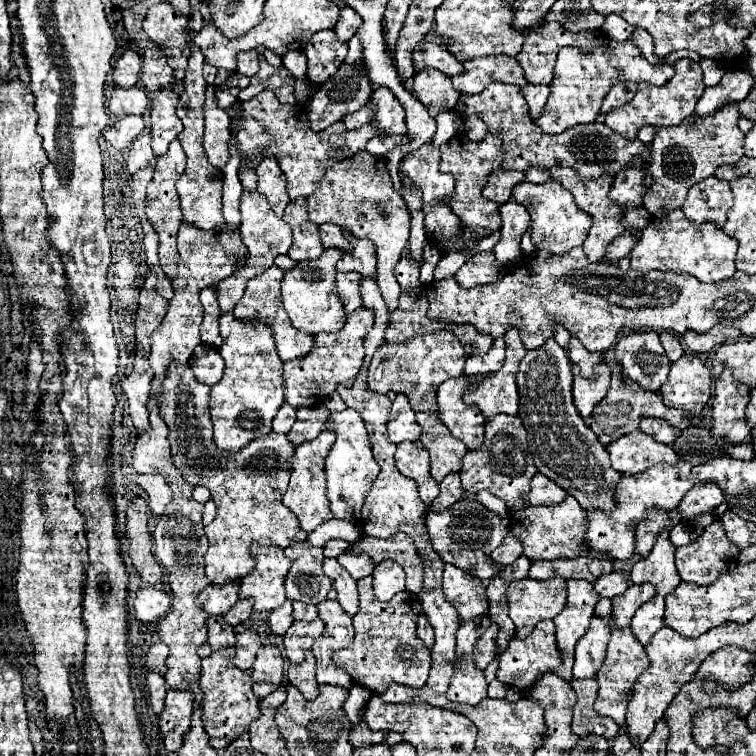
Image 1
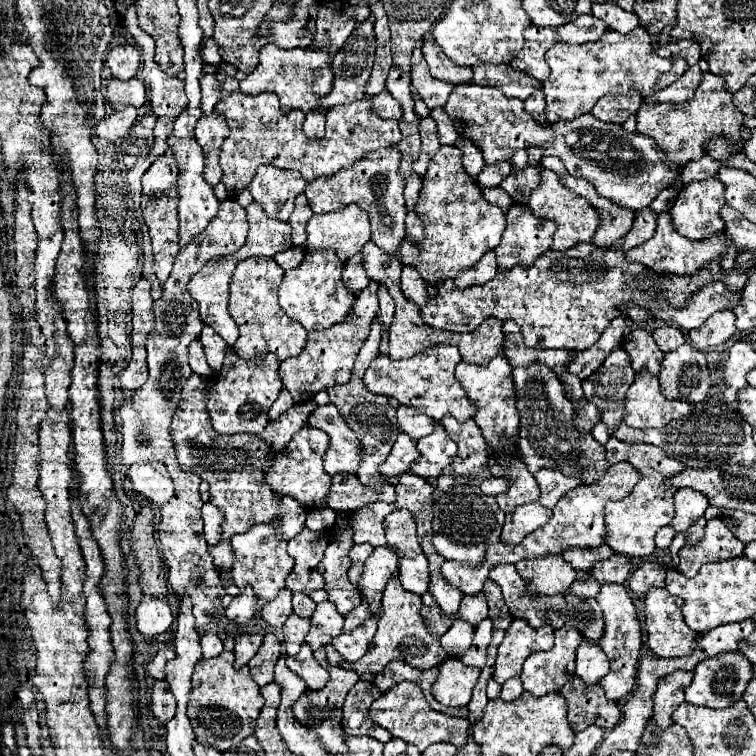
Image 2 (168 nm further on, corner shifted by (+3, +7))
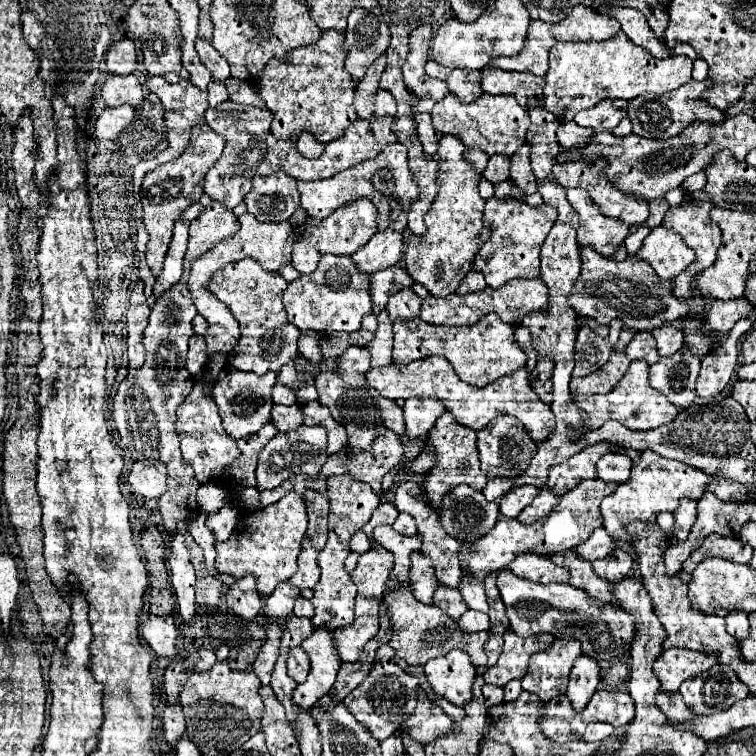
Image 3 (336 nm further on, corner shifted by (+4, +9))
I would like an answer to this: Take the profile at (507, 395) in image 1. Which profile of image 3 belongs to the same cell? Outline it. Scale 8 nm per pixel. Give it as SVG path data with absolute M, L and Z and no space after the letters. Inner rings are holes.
M498 416L490 422L490 426L478 432L480 468L490 480L492 478L508 478L508 480L516 478L518 474L522 474L522 470L528 468L536 450L538 450L536 442L528 436L522 422L518 422L518 418L514 416Z

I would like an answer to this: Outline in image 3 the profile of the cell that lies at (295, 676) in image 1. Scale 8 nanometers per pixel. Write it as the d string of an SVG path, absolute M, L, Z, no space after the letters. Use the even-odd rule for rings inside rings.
M298 646L292 648L288 654L288 676L294 678L296 682L304 682L310 672L310 658L308 654Z

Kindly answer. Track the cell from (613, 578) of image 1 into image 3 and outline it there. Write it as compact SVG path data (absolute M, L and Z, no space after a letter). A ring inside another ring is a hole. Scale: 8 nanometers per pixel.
M614 550L610 556L606 556L602 560L594 560L592 562L592 570L602 580L620 582L622 578L628 576L632 564L634 564L634 560L632 560L630 554L626 554L624 550Z

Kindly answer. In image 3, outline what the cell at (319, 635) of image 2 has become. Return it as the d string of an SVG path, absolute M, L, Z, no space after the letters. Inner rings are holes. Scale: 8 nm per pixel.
M314 630L312 636L302 642L302 648L310 656L312 670L306 682L294 688L292 698L298 708L310 710L316 700L320 700L326 692L330 692L342 662L334 648L332 634L328 630Z

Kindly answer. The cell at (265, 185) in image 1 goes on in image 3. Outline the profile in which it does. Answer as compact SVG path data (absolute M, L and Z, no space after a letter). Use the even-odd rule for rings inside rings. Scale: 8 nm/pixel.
M288 174L254 176L252 190L244 198L248 212L260 222L284 222L300 206L296 180Z

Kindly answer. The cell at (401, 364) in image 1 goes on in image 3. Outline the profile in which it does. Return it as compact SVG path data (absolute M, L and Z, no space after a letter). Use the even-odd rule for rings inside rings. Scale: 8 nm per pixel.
M430 356L430 358L418 360L418 362L410 362L410 364L388 364L382 368L370 368L364 376L366 376L368 384L372 388L376 388L380 392L380 396L384 396L388 400L406 400L406 398L412 398L418 394L434 396L444 402L446 410L452 412L462 426L468 426L472 430L486 428L490 424L490 420L498 414L510 414L510 416L516 416L524 424L524 428L528 430L532 440L540 444L540 442L546 442L556 428L556 418L554 418L550 406L540 402L538 396L534 394L534 390L530 388L526 366L518 368L516 372L512 372L508 376L498 378L496 382L492 382L486 388L476 388L476 386L462 382L454 374L454 368L450 366L450 362L446 362L446 358L438 358L438 356Z

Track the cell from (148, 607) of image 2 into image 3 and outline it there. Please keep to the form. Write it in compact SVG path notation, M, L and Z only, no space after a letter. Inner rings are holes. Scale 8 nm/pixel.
M150 614L150 618L142 626L144 642L162 658L178 656L176 636L178 636L178 630L172 624L172 620L166 620L166 618L160 618L154 614Z

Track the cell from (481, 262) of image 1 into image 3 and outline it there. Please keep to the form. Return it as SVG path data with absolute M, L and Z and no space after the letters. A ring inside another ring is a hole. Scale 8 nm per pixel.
M468 272L466 278L462 280L462 284L458 286L456 294L470 294L470 292L476 292L476 290L482 290L482 288L486 288L486 282L484 282L482 274Z

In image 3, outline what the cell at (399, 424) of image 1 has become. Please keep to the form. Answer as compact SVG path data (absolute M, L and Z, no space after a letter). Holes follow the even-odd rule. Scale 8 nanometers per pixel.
M416 396L404 402L404 420L406 420L406 434L410 438L426 436L434 422L446 412L444 404L432 396Z

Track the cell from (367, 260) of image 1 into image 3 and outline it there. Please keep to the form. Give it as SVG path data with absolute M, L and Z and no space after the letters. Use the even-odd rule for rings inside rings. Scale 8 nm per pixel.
M490 312L480 318L476 324L462 328L446 328L428 324L416 317L407 320L397 320L394 324L394 362L410 364L428 356L442 356L452 366L462 382L484 388L490 382L506 376L526 364L526 356L514 342L514 328L500 320L498 314Z

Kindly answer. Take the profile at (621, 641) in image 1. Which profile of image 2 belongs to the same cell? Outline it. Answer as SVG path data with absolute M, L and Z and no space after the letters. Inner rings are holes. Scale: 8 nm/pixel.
M605 584L601 586L601 592L597 596L597 602L603 610L605 618L605 632L603 638L599 640L599 646L607 654L611 668L609 672L599 680L599 686L605 690L607 700L611 702L621 702L625 696L631 694L635 686L635 674L637 674L637 662L641 656L641 626L637 620L637 612L633 606L633 600L625 586L621 584Z

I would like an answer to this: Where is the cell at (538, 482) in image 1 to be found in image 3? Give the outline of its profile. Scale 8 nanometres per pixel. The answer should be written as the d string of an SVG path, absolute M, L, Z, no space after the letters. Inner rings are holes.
M602 440L598 444L582 448L578 454L568 458L562 466L554 466L554 470L550 470L548 486L556 494L562 496L568 490L576 488L580 482L590 480L590 478L598 478L596 476L598 458L604 456L604 454L610 454L614 450L620 450L620 446L614 444L614 442L608 442L608 440Z

